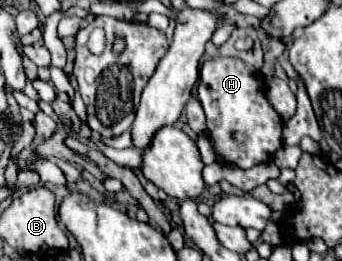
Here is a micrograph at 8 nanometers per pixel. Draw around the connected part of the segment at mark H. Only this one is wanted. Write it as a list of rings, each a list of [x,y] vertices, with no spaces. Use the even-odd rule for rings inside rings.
[[[219,58],[203,62],[199,70],[199,102],[207,114],[209,138],[221,156],[219,160],[239,168],[251,168],[271,160],[275,150],[281,148],[283,120],[269,104],[261,80],[239,58]],[[233,136],[241,136],[239,140]],[[237,142],[241,148],[237,148]]]

